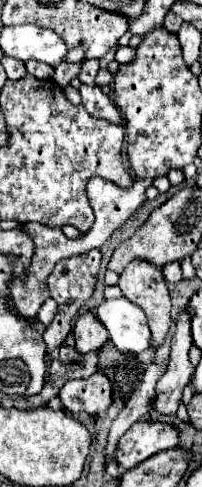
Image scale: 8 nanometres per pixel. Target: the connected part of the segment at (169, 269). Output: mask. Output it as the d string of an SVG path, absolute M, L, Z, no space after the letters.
M168 263L162 267L162 273L164 273L164 279L166 283L178 283L182 279L182 271L180 271L180 263Z

